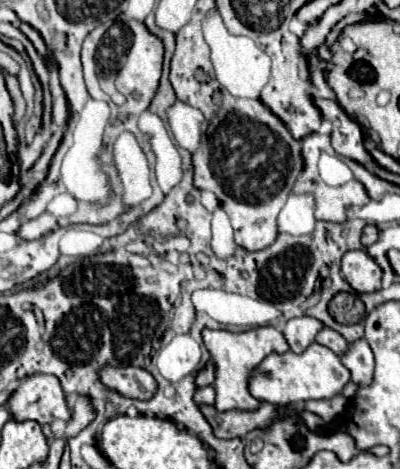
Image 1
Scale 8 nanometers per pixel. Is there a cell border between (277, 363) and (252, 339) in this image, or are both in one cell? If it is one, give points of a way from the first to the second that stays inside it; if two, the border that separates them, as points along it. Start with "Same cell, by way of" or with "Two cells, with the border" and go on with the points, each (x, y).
Two cells, with the border (262, 403), (253, 395), (250, 395), (249, 382), (251, 374), (267, 356), (270, 356), (270, 353), (285, 353), (290, 349)

